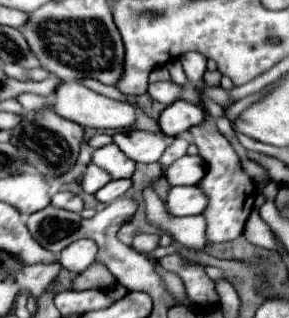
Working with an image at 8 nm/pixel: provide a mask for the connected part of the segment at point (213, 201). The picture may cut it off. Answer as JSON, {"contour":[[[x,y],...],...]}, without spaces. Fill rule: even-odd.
{"contour":[[[206,114],[206,120],[202,124],[190,128],[188,132],[192,136],[192,142],[198,146],[200,156],[208,164],[208,170],[206,170],[206,176],[204,176],[202,184],[198,184],[210,200],[210,204],[206,208],[206,214],[204,214],[204,218],[208,222],[206,238],[208,238],[208,242],[234,240],[244,232],[244,224],[246,224],[246,220],[248,220],[248,216],[254,208],[254,196],[256,196],[254,180],[242,170],[240,158],[234,152],[232,144],[216,130],[216,124],[208,114]]]}

